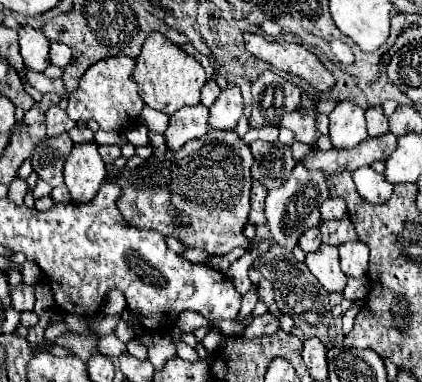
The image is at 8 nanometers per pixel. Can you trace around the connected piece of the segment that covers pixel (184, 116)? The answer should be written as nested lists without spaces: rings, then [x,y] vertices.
[[[203,103],[195,107],[181,107],[177,113],[171,115],[169,129],[165,131],[167,147],[179,149],[193,137],[203,137],[207,131],[209,131],[207,107]]]

